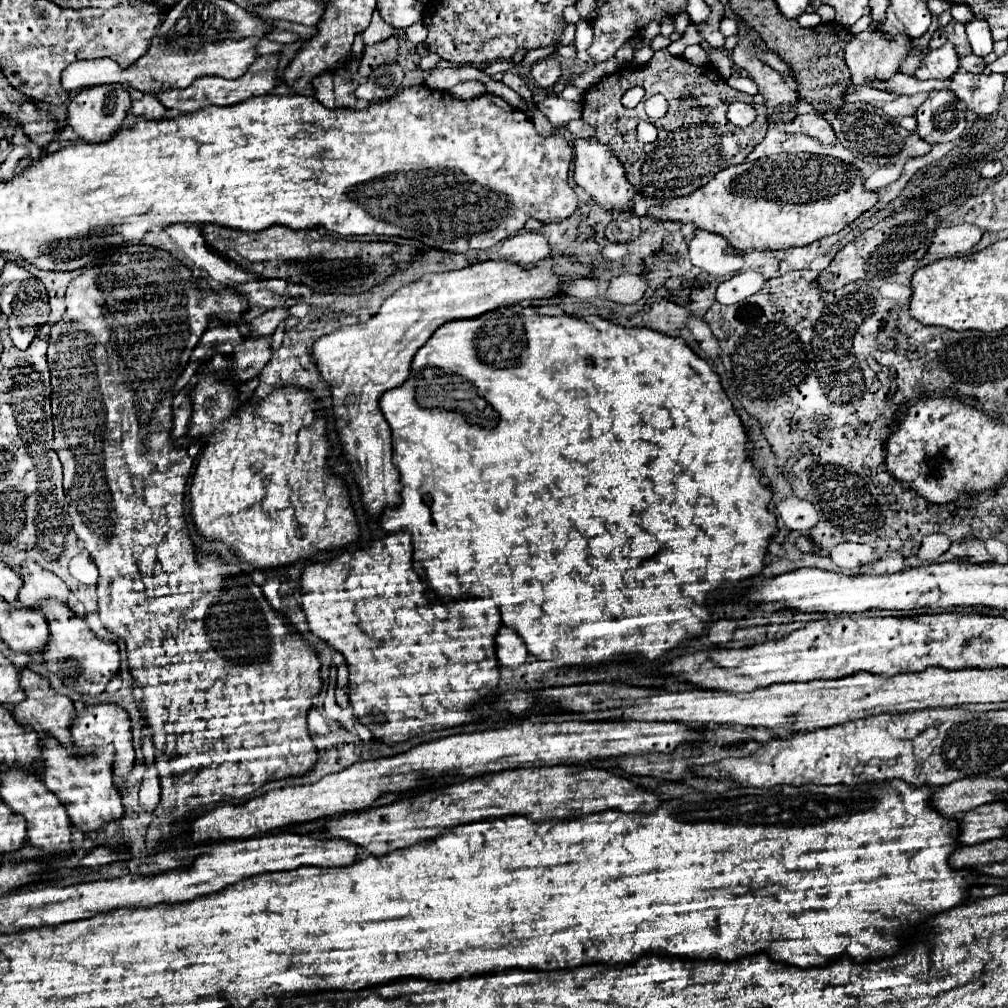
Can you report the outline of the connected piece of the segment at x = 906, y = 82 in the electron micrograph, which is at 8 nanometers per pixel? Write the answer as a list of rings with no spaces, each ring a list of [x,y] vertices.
[[[898,72],[898,74],[894,74],[894,78],[888,78],[888,80],[874,80],[874,78],[870,78],[870,84],[868,86],[870,88],[876,88],[876,90],[886,90],[886,92],[894,92],[894,94],[902,96],[902,94],[930,92],[930,90],[947,88],[947,80],[930,79],[922,81],[914,78],[914,76],[906,76],[906,74]]]

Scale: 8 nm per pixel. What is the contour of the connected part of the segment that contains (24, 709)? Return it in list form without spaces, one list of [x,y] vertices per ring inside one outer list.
[[[24,668],[24,670],[20,672],[20,686],[22,686],[26,698],[24,698],[24,702],[20,702],[20,704],[12,710],[16,722],[18,722],[18,724],[32,726],[40,736],[50,734],[50,736],[54,736],[62,746],[72,748],[74,744],[72,744],[72,738],[70,738],[70,724],[72,724],[72,720],[74,720],[74,716],[76,716],[76,710],[74,710],[72,700],[70,700],[68,696],[64,696],[64,694],[52,690],[50,680],[48,680],[46,676],[40,676],[40,674],[32,672],[30,668]]]

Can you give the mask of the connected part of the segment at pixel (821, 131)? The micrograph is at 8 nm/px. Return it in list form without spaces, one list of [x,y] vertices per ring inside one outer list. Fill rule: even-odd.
[[[808,112],[802,116],[796,116],[792,122],[784,124],[784,132],[790,134],[808,134],[812,138],[818,138],[824,146],[832,146],[836,140],[836,134],[832,126],[818,114],[818,112]]]

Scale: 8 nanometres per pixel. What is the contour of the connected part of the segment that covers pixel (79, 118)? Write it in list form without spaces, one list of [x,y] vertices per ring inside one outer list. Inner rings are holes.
[[[120,84],[90,86],[70,100],[66,122],[84,142],[104,142],[104,140],[110,140],[122,128],[130,106],[132,106],[132,100],[124,86]]]

